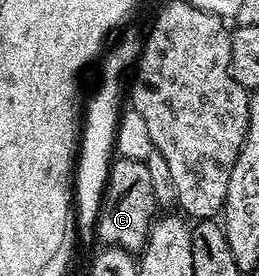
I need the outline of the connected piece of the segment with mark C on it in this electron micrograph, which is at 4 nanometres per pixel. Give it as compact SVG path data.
M118 157L111 162L110 172L106 178L106 188L102 194L102 204L98 210L98 221L96 224L96 239L99 244L108 247L119 247L131 253L141 252L146 246L146 238L150 232L150 224L156 218L156 202L153 197L151 176L148 174L145 162L138 157L129 157L130 159L122 159L126 157Z

